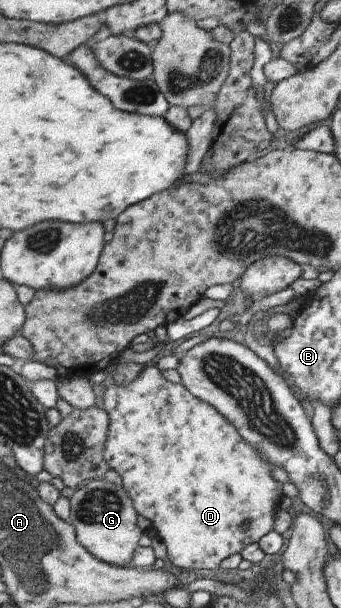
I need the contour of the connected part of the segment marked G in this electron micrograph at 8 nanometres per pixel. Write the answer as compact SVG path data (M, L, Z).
M104 478L86 480L82 485L75 487L68 503L67 522L74 528L76 541L100 561L118 567L130 566L141 529L136 525L137 513L124 488L113 485Z

